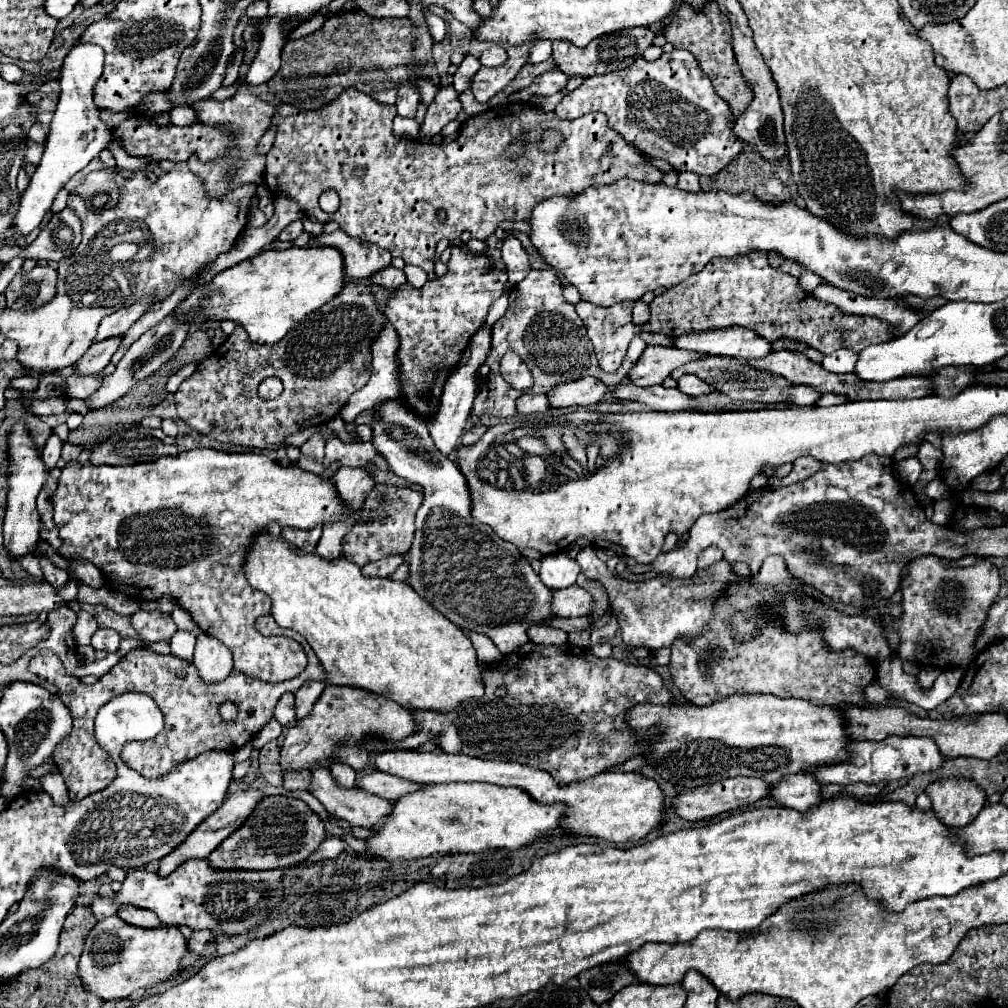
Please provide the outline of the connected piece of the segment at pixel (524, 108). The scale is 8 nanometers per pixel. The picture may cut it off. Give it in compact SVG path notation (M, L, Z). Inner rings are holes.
M346 89L338 99L334 99L330 105L324 105L322 109L316 109L316 111L300 111L300 109L294 109L292 105L278 105L276 107L276 113L272 115L272 125L276 127L276 139L274 139L274 145L272 149L268 151L266 155L266 171L264 171L264 181L266 181L266 187L270 189L270 193L274 195L274 199L280 199L280 197L292 197L292 201L296 201L300 205L300 211L306 215L306 217L314 217L316 221L320 223L328 223L328 221L338 221L340 223L340 229L344 233L348 233L350 237L356 237L356 239L362 239L362 241L370 241L378 247L384 247L392 253L392 257L402 257L406 265L416 265L420 269L426 271L428 275L428 281L436 281L436 275L434 275L434 253L436 253L436 245L440 239L448 239L448 241L456 241L462 231L470 231L474 239L480 239L480 241L486 241L490 235L494 235L494 231L498 229L498 225L508 219L508 221L530 221L530 215L532 215L532 209L534 205L538 205L540 201L546 201L546 199L552 199L552 197L578 197L580 193L584 193L588 187L600 187L600 185L610 185L610 183L616 183L618 179L634 179L634 181L648 181L648 183L662 183L662 177L664 173L658 171L650 161L648 161L648 155L640 153L634 145L626 143L620 133L616 133L612 127L608 127L608 121L604 115L598 115L598 113L592 113L590 117L578 117L578 119L572 119L572 121L560 121L556 119L556 115L552 111L540 111L536 109L534 105L530 103L504 103L504 105L498 105L498 107L490 107L488 111L480 113L480 115L474 115L474 117L468 117L464 123L462 123L462 129L458 133L458 137L440 147L436 143L428 143L428 145L422 145L414 139L408 139L408 137L394 137L392 135L392 127L388 123L388 117L394 117L396 115L396 107L394 105L384 105L384 103L378 103L376 99L368 97L366 93L362 91L356 91L356 89ZM522 129L530 129L530 147L528 151L520 157L520 159L506 159L504 157L504 145L512 141L512 137L516 137ZM548 131L558 131L562 135L562 143L558 149L554 151L542 151L540 149L540 137ZM324 191L336 191L340 195L340 207L336 213L324 213L318 205L318 197L324 193ZM440 211L446 211L446 219L438 219L438 213Z

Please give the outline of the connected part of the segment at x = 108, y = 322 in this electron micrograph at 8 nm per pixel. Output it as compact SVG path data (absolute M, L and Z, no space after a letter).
M144 299L144 301L140 301L140 303L134 303L134 305L130 305L128 309L120 309L120 311L116 311L116 313L104 317L92 343L104 341L104 339L114 337L114 335L124 335L124 333L130 329L130 325L132 325L142 313L146 313L146 311L148 311L148 299Z

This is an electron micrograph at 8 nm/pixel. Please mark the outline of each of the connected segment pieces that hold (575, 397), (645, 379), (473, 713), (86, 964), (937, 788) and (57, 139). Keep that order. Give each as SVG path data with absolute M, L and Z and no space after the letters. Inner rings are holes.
M582 377L554 387L548 393L548 399L550 407L590 407L600 403L606 393L608 389L602 381L596 381L596 377Z
M646 347L638 363L630 371L630 379L634 385L640 387L652 387L660 385L674 369L690 363L690 361L702 361L708 359L708 353L698 351L686 351L678 347Z
M528 643L520 647L518 653L510 653L504 657L502 665L482 665L486 693L478 699L470 699L460 705L460 709L450 711L446 715L434 711L414 711L418 729L412 737L404 739L398 745L382 745L376 741L368 743L368 753L374 755L384 749L416 749L432 735L440 735L438 745L444 753L470 755L482 759L498 759L498 761L516 761L522 765L532 765L536 769L544 769L552 773L552 777L560 785L570 785L574 781L582 781L594 775L600 775L614 765L620 765L632 757L638 757L644 751L642 741L636 737L636 731L628 725L628 713L636 705L654 703L654 705L674 705L674 697L664 685L662 677L650 667L628 665L624 661L616 661L614 657L598 659L588 649L574 647L570 643L564 645L536 645ZM496 683L506 689L502 699L496 699Z
M112 915L104 921L98 921L86 937L80 957L80 979L84 987L100 999L126 999L136 991L150 989L172 979L180 971L180 961L186 951L188 941L176 925L162 925L160 929L140 929Z
M942 779L930 783L924 791L938 819L948 827L966 827L984 807L984 791L966 779Z
M96 45L72 47L62 63L60 101L54 111L54 119L50 123L50 133L46 139L44 155L42 155L40 165L36 167L36 173L32 175L28 189L24 191L24 195L20 199L20 209L14 219L16 233L20 233L20 235L28 235L40 225L40 221L42 221L46 209L50 209L58 189L62 189L64 183L74 173L84 169L102 149L106 149L106 143L110 141L108 139L110 127L106 127L98 119L98 109L92 101L92 89L94 89L94 83L102 75L102 65L104 65L104 51Z

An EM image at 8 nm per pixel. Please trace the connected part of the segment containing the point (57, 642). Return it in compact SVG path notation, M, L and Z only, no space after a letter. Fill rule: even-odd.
M60 607L48 613L50 635L44 641L44 651L54 651L60 657L66 673L72 677L78 677L78 679L84 675L102 677L118 663L118 657L114 657L114 663L84 663L80 655L76 653L76 643L74 643L74 633L72 633L76 619L78 617L70 607Z

